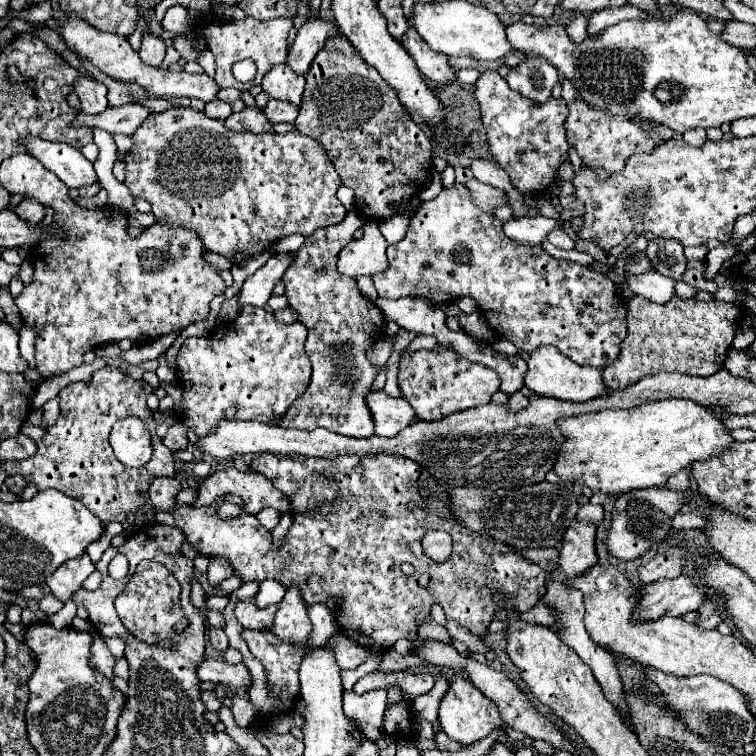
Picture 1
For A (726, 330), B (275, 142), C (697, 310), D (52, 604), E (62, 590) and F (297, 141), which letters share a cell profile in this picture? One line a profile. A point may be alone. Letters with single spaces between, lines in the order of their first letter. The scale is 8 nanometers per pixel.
A C
B F
D
E

